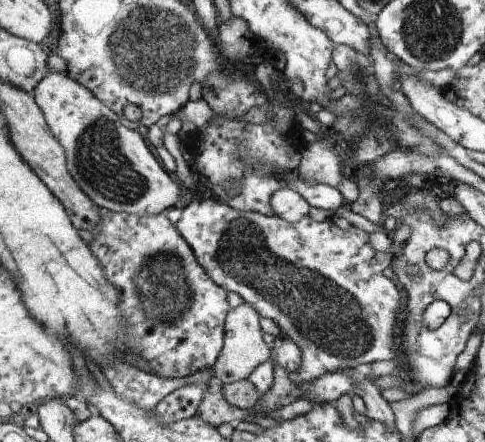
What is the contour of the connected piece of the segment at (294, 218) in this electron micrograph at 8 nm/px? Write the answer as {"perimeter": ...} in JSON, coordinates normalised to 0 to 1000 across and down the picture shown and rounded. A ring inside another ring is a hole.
{"perimeter":[[[596,419],[567,434],[561,462],[571,489],[608,505],[621,500],[641,477],[641,462],[621,434],[600,425]]]}

